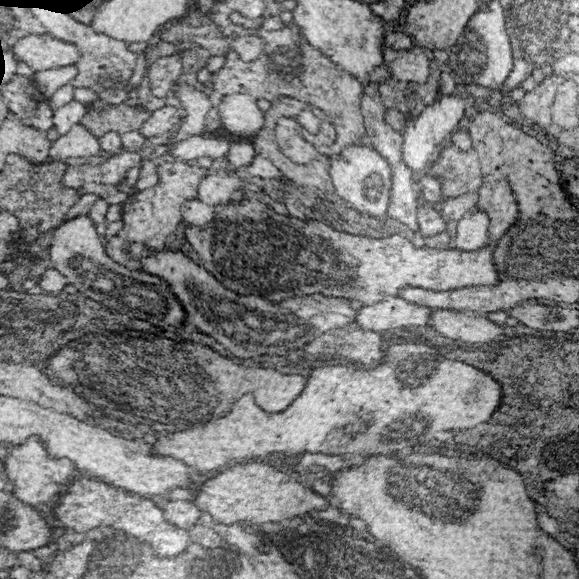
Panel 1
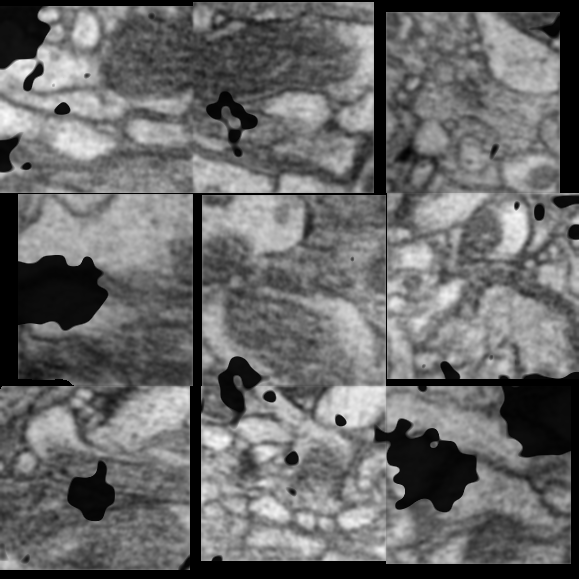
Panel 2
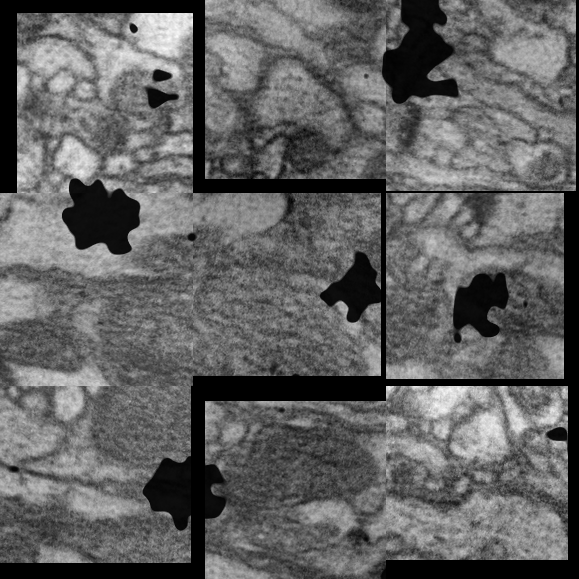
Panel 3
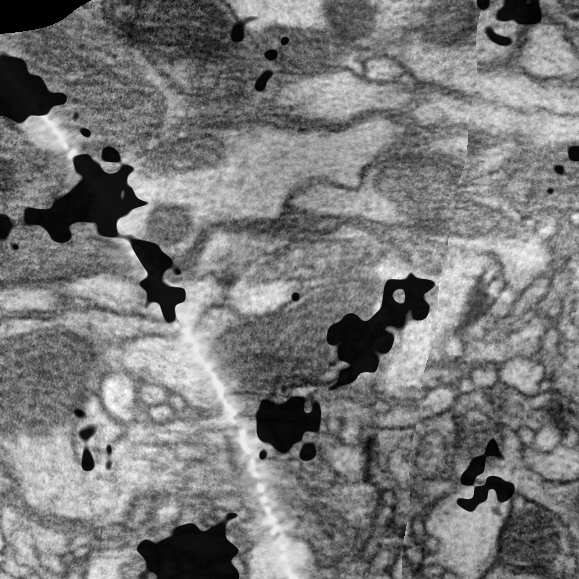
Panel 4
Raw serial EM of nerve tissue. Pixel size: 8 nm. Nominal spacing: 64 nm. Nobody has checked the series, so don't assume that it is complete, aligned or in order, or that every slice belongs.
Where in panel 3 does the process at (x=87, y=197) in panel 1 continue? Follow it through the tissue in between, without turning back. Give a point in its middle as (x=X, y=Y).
(x=417, y=212)

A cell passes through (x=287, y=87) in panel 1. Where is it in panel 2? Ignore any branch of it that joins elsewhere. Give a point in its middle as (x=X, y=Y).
(x=516, y=116)

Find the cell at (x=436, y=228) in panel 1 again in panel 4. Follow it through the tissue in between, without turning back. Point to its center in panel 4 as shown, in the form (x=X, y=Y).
(x=160, y=412)

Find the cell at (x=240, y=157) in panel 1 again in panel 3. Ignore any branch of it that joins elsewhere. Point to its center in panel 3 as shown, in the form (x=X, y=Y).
(x=421, y=146)

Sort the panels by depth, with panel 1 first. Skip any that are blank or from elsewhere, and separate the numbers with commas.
1, 2, 4, 3

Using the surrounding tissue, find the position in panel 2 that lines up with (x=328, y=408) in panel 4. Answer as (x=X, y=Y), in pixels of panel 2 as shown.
(x=438, y=192)

